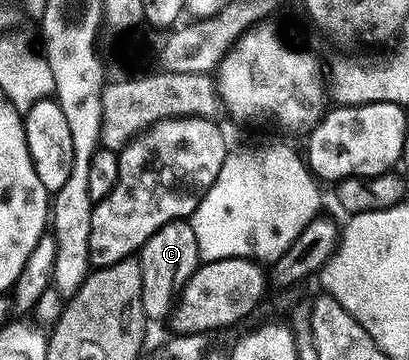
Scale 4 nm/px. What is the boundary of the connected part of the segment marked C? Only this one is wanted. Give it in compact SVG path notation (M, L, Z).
M176 220L160 227L138 252L142 273L142 303L149 320L162 320L172 311L176 294L200 264L196 235L189 220Z

